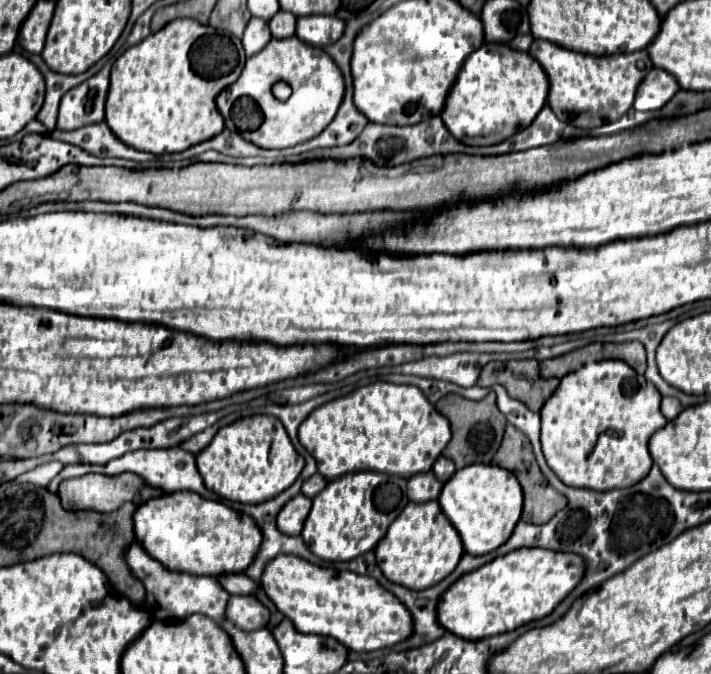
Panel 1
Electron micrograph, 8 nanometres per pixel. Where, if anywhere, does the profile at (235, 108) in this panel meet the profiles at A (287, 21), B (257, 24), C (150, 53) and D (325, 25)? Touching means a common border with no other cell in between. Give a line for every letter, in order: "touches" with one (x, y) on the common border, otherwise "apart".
A: touches (283, 37)
B: touches (261, 49)
C: touches (224, 88)
D: touches (308, 43)

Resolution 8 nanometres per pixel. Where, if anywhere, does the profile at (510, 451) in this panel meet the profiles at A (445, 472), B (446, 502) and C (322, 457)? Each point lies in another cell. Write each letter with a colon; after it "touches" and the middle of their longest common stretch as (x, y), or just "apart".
A: apart
B: touches (518, 481)
C: apart

